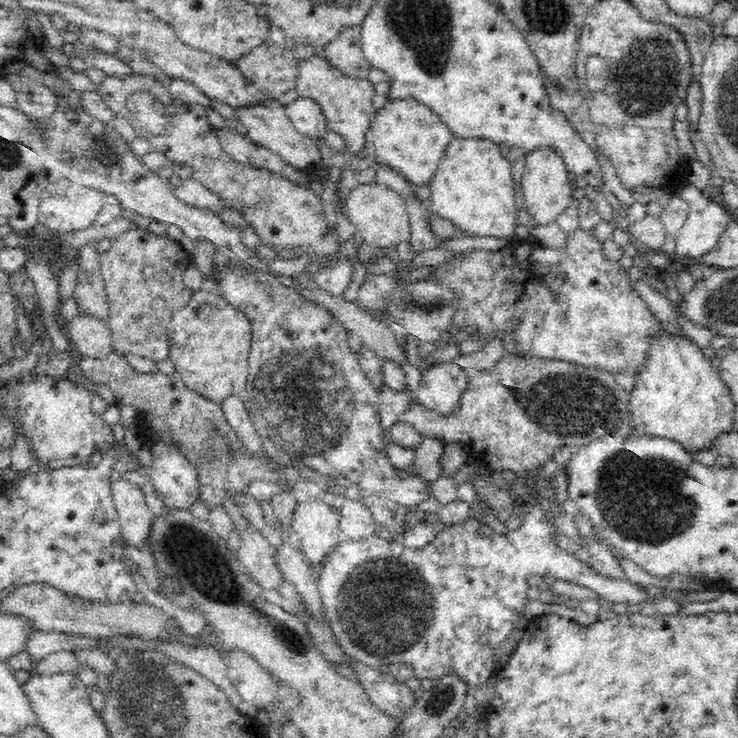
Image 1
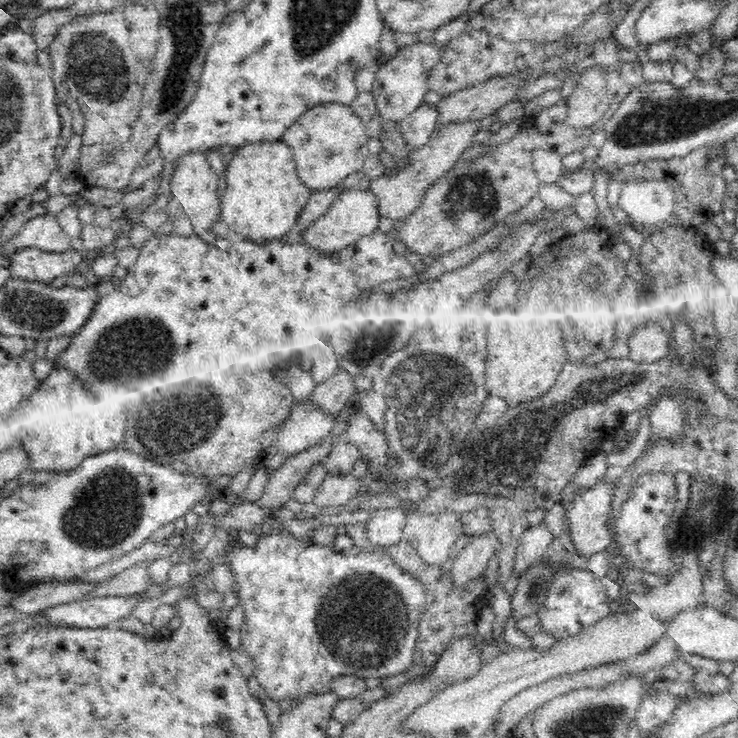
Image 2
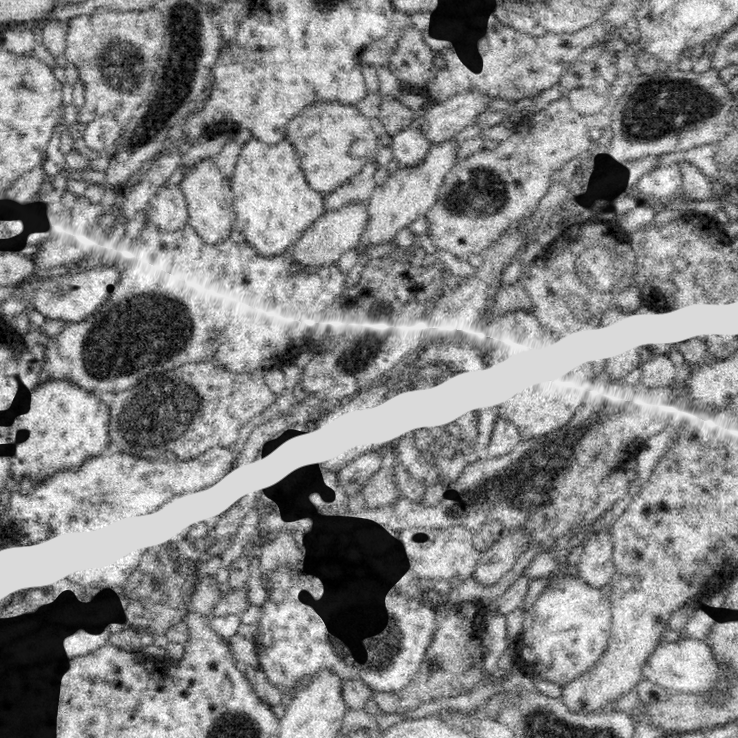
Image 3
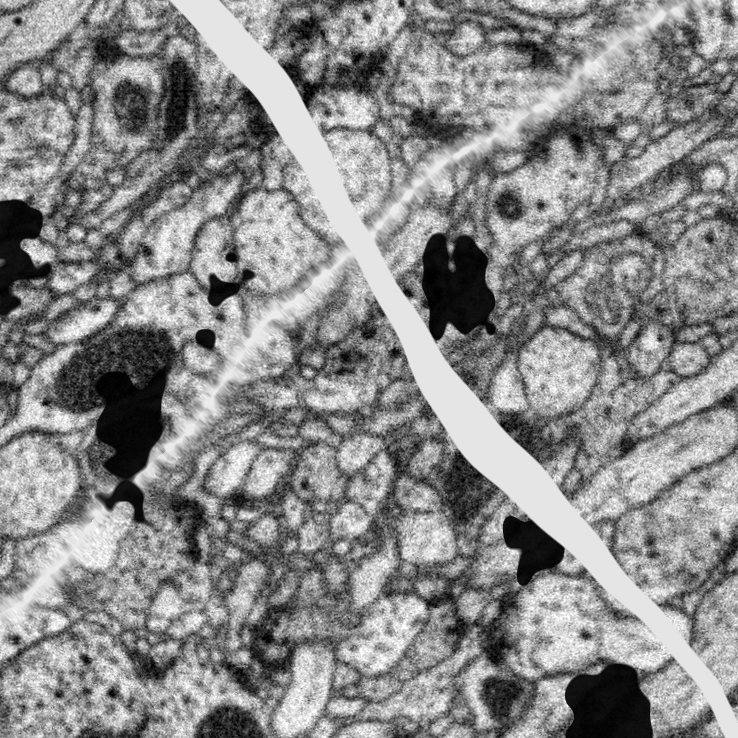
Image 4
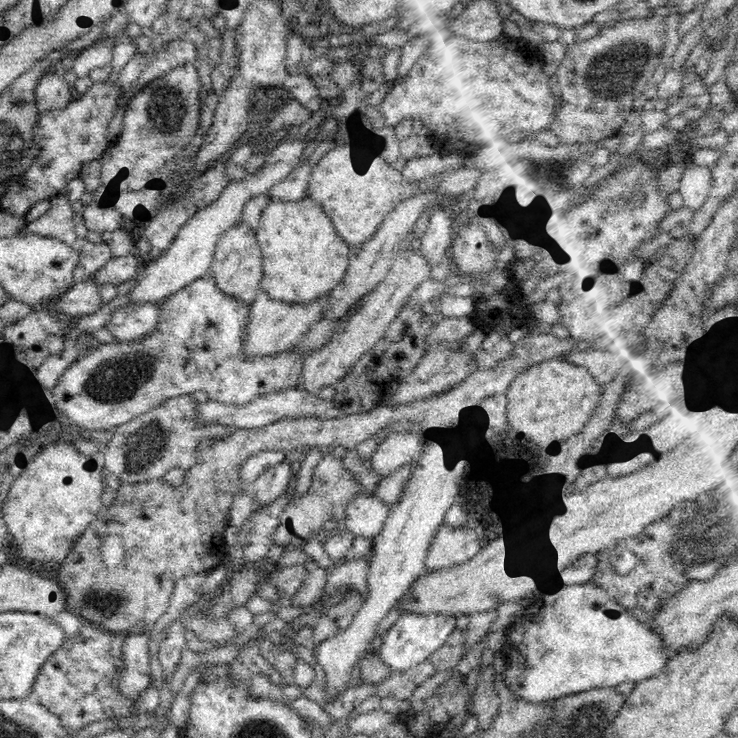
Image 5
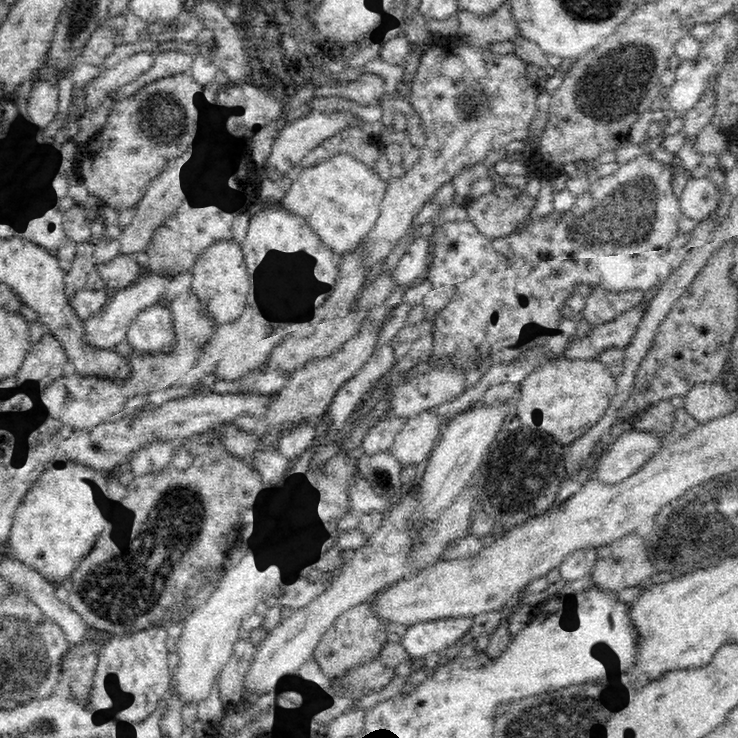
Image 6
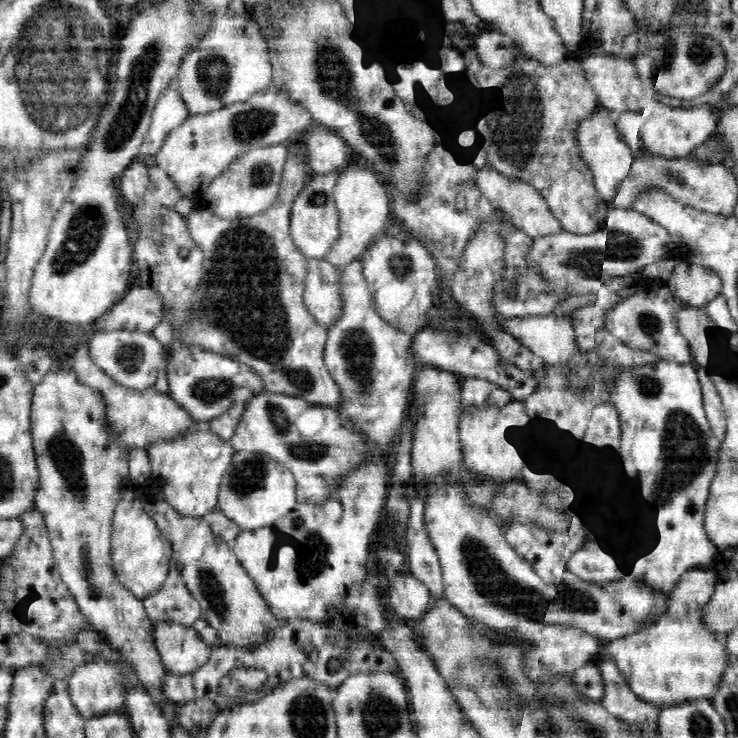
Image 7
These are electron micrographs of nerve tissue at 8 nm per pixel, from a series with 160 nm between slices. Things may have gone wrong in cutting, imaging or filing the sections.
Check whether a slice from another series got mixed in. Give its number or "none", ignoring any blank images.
7

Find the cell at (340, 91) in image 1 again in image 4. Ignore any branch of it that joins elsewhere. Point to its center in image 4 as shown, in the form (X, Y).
(468, 38)

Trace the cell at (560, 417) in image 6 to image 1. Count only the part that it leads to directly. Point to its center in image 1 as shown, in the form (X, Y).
(208, 339)

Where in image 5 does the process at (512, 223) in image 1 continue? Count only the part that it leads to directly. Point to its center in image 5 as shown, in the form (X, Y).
(304, 259)

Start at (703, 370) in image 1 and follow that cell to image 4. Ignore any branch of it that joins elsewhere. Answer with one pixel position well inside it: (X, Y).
(30, 482)

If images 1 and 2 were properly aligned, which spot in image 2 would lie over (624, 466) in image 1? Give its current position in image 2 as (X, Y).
(118, 477)

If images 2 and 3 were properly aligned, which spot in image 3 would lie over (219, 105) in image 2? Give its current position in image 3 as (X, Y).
(219, 90)

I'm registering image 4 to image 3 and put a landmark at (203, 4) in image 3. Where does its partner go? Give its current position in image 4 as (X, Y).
(197, 41)

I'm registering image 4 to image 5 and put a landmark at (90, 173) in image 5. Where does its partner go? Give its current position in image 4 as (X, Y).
(70, 178)

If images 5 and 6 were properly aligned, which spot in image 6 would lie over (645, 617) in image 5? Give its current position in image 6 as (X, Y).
(651, 606)

